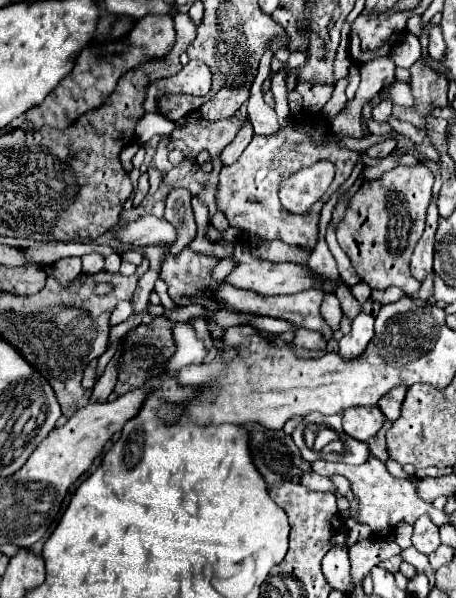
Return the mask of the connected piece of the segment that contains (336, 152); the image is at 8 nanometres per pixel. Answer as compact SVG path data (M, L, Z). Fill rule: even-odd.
M377 57L375 61L369 61L365 65L359 65L361 73L361 87L355 93L355 99L347 103L347 109L343 109L339 115L325 119L321 125L319 113L303 111L299 119L293 119L289 125L281 127L275 135L253 135L251 143L243 151L243 155L229 167L223 167L219 173L219 189L217 189L217 207L225 213L229 227L239 229L241 241L245 241L245 233L255 235L263 241L281 239L287 245L313 251L319 241L319 215L310 214L308 221L305 216L289 214L283 205L279 203L279 183L295 173L301 167L309 167L315 161L328 160L336 167L335 178L329 188L340 188L345 183L359 159L357 151L349 151L345 147L339 147L339 141L343 137L361 139L361 109L367 101L371 101L385 85L395 81L395 63L391 57ZM311 133L321 133L329 141L325 145L315 143Z

